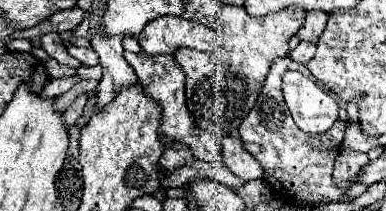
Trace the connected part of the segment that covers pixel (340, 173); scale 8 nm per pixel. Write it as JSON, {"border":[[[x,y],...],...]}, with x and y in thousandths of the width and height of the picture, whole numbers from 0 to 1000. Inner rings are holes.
{"border":[[[881,706],[881,744],[870,754],[865,782],[865,867],[876,886],[891,886],[896,867],[912,867],[917,839],[927,829],[933,791],[953,773],[953,735],[948,725],[922,725],[907,706]]]}

